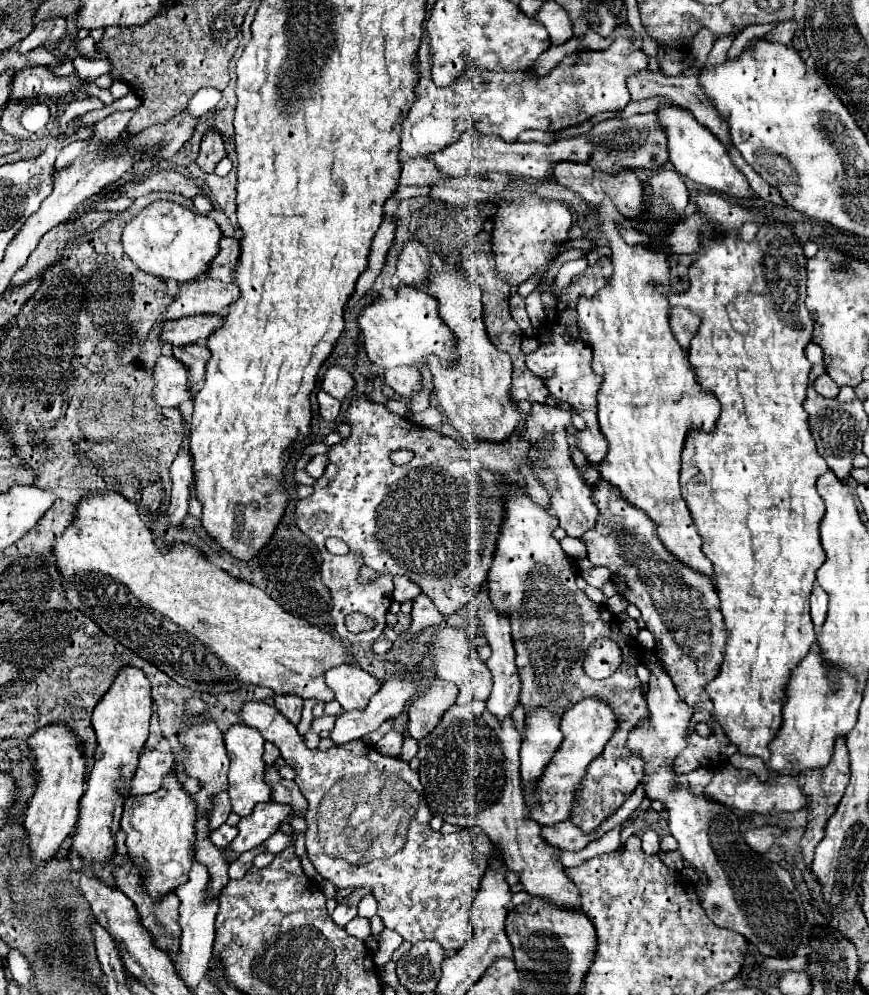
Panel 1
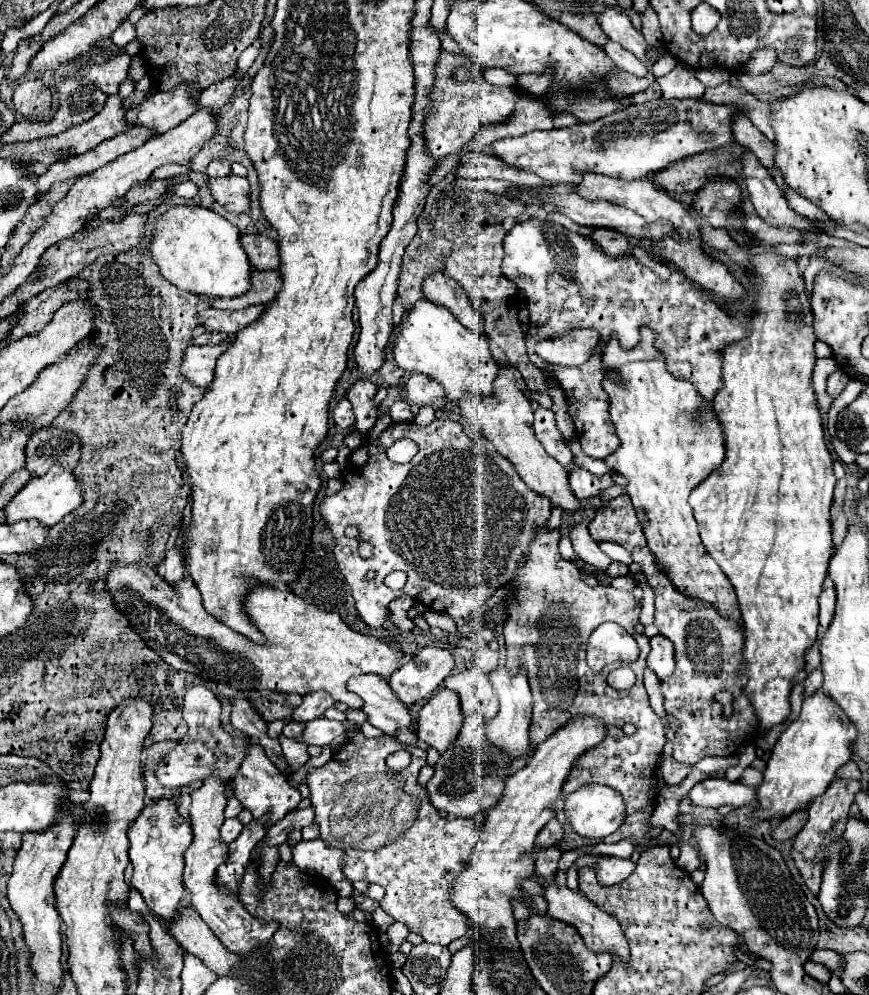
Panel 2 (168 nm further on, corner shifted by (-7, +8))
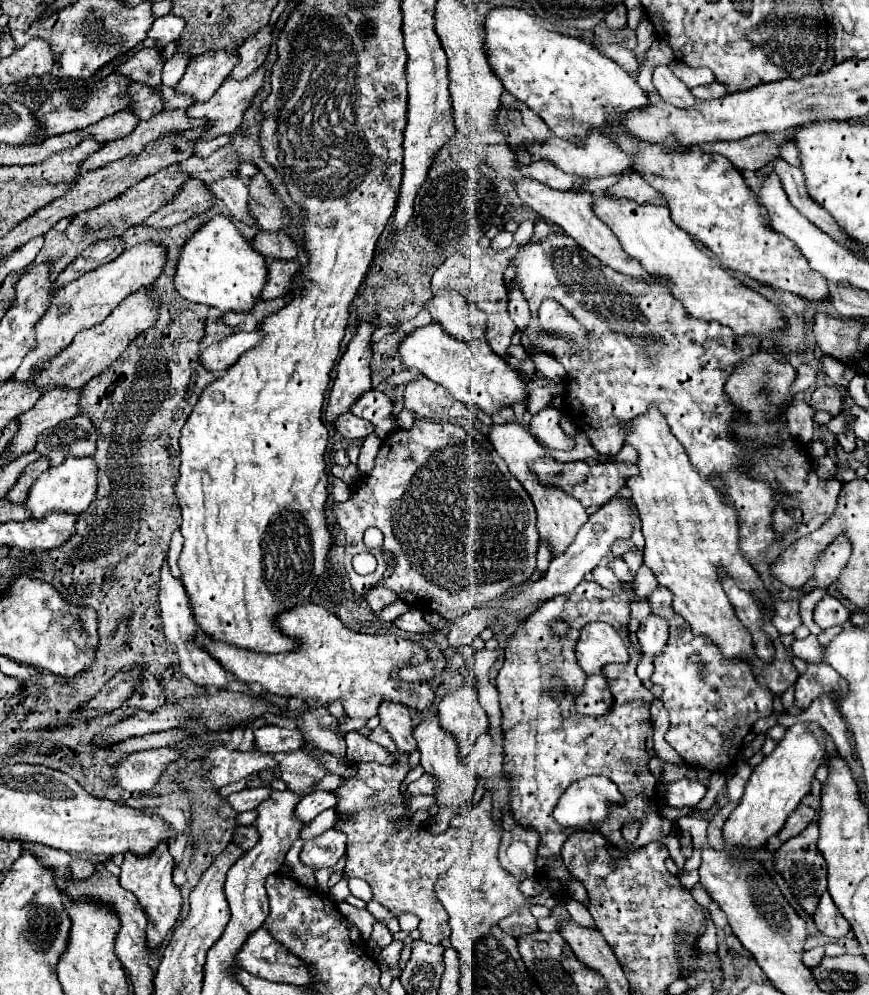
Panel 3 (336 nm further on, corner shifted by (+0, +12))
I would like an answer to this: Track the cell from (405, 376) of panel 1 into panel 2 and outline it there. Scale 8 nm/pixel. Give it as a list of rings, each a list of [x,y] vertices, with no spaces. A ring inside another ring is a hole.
[[[414,372],[412,378],[406,382],[406,398],[412,402],[412,404],[418,404],[418,406],[426,406],[426,404],[432,404],[434,400],[438,398],[444,398],[444,388],[432,380],[430,376],[424,376],[424,374],[418,374]]]

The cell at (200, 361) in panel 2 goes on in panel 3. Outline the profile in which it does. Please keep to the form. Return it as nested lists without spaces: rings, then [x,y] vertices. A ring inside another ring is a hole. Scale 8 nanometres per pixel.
[[[233,332],[233,336],[227,336],[225,340],[219,340],[217,344],[211,344],[209,348],[201,350],[199,362],[207,372],[213,372],[215,376],[221,376],[231,364],[237,362],[237,358],[257,346],[261,342],[261,334],[255,332]]]

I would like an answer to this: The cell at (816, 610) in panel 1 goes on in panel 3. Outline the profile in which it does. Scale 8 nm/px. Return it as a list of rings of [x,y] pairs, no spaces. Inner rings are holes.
[[[825,594],[815,610],[813,610],[813,618],[819,624],[819,628],[831,628],[831,626],[841,626],[849,620],[849,610],[831,594]]]

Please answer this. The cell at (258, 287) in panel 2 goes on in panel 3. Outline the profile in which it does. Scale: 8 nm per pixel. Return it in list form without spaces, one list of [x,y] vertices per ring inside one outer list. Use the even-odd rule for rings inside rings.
[[[273,260],[267,266],[267,282],[263,286],[261,292],[261,300],[271,300],[271,298],[279,298],[285,296],[291,288],[291,278],[299,272],[299,264],[297,262],[289,262],[289,260]]]

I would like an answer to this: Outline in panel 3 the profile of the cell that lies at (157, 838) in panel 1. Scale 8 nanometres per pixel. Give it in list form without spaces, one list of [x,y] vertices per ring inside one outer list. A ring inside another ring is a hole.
[[[159,844],[153,852],[149,852],[149,856],[133,856],[133,852],[125,852],[125,860],[121,864],[121,876],[119,876],[121,886],[125,890],[133,892],[137,896],[139,904],[143,906],[143,910],[147,912],[147,918],[149,918],[149,924],[147,924],[149,948],[157,948],[167,938],[167,934],[177,924],[177,918],[181,914],[183,900],[181,900],[179,888],[173,884],[173,876],[171,876],[173,866],[175,866],[175,860],[169,854],[167,844]]]

